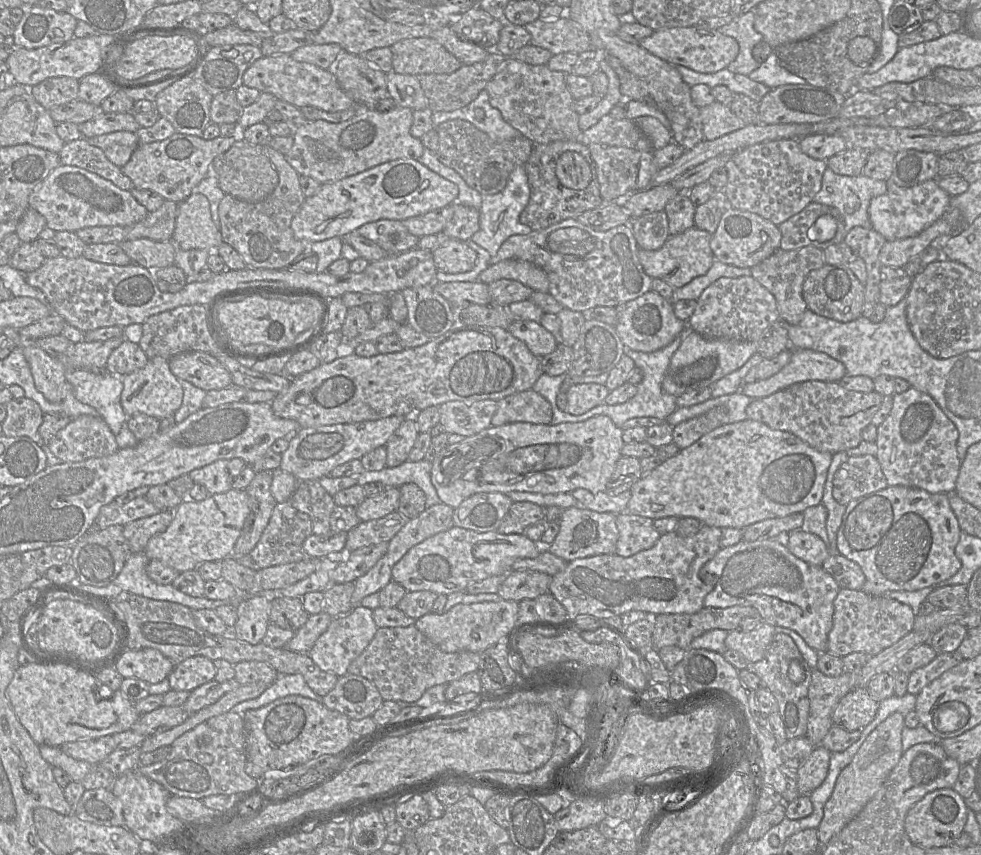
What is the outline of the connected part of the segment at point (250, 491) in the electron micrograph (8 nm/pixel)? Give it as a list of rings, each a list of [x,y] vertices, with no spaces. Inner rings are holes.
[[[260,471],[245,489],[250,506],[250,514],[244,524],[232,557],[236,560],[254,549],[271,518],[277,504],[271,493],[272,471]]]

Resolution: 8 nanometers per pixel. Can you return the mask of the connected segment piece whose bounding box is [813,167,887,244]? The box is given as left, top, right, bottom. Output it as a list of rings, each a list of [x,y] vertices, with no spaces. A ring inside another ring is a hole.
[[[828,167],[825,169],[821,189],[814,196],[813,201],[827,205],[834,210],[834,215],[838,220],[834,244],[843,242],[845,235],[855,226],[872,229],[868,212],[870,201],[872,198],[884,194],[886,190],[886,181],[876,180],[863,174],[857,176],[839,175]]]

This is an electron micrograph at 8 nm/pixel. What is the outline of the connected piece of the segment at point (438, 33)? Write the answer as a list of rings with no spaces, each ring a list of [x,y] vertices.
[[[450,25],[440,26],[432,30],[430,37],[437,40],[463,65],[472,65],[482,62],[490,51],[479,45],[474,45],[461,40],[450,28]]]

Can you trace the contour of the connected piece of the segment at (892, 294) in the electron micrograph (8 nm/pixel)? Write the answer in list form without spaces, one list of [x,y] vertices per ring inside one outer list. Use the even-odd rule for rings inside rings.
[[[881,266],[879,303],[885,307],[895,306],[906,297],[912,278],[903,268]]]

